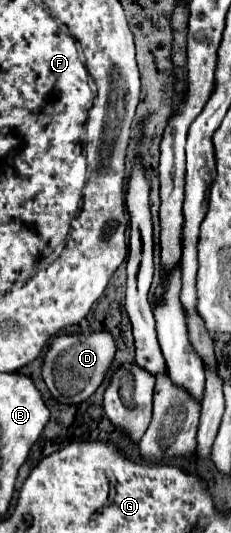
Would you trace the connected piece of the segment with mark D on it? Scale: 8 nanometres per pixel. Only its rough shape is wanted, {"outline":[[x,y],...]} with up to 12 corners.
{"outline":[[108,332],[56,336],[44,382],[58,402],[102,384],[116,344]]}

